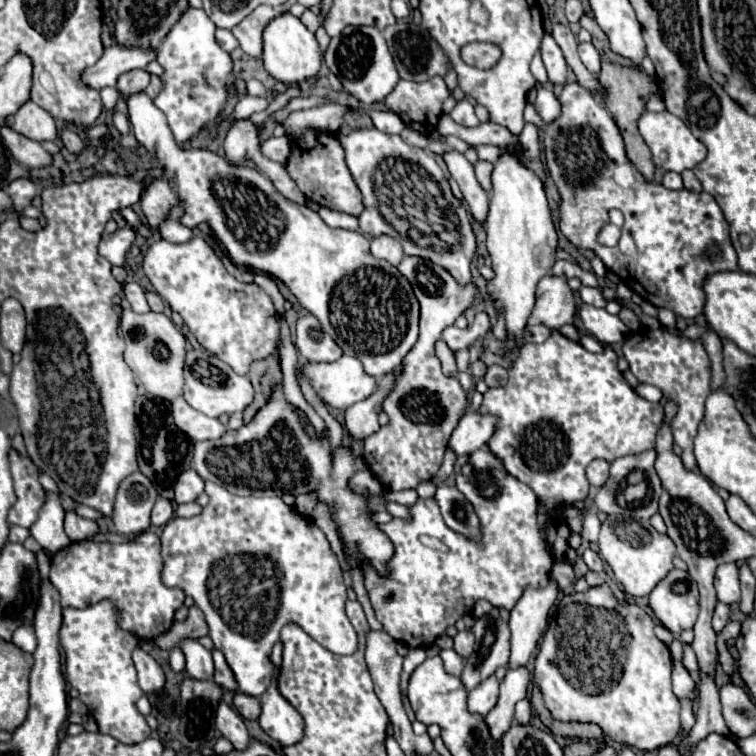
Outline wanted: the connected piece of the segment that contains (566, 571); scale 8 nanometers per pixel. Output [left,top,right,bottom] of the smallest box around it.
[550,562,576,590]

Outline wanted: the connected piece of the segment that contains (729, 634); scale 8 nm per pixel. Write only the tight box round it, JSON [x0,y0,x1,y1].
[718,622,740,646]

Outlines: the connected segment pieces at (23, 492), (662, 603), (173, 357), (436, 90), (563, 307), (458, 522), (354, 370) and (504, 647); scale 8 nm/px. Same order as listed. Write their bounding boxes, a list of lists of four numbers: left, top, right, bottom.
[[8,448,46,528],[650,570,698,636],[120,310,186,400],[384,78,450,136],[528,276,576,328],[434,484,480,540],[298,354,376,410],[462,608,510,692]]

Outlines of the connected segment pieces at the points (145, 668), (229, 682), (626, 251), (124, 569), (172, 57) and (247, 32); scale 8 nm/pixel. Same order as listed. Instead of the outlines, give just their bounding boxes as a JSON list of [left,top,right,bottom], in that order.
[[132,648,164,694],[212,650,236,690],[524,82,738,320],[48,532,186,640],[154,8,232,144],[236,6,278,58]]

